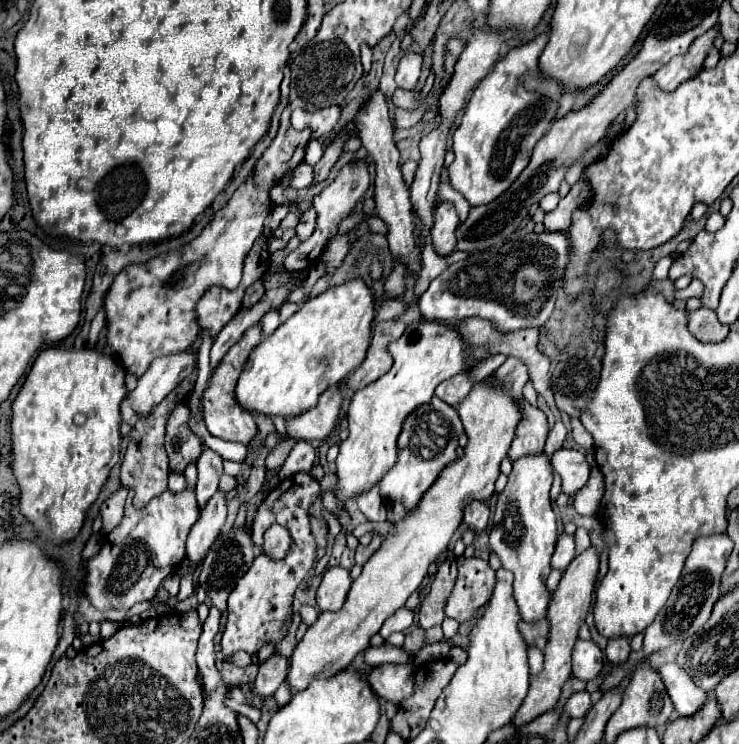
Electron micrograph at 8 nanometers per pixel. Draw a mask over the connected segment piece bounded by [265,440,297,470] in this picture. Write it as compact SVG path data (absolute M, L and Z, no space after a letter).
M285 440L285 442L281 442L281 444L267 456L267 460L265 460L267 470L279 468L279 466L285 462L285 458L287 458L287 454L289 454L289 450L293 448L295 442L297 442L297 440Z

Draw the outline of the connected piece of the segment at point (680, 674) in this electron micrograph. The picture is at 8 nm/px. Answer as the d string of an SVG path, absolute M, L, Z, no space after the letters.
M679 664L659 666L657 674L661 676L665 690L667 690L675 710L679 712L679 716L691 716L707 700L707 692L697 688L695 682L691 680L691 676Z

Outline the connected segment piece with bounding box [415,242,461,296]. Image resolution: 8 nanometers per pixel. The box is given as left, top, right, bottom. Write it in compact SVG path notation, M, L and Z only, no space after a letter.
M427 242L427 244L425 244L425 250L423 250L423 278L419 278L419 282L415 284L415 294L421 296L423 290L429 286L429 282L431 282L433 278L437 278L443 270L447 270L447 266L449 266L451 262L457 262L459 258L461 258L461 252L457 252L457 250L455 250L451 256L439 256L439 254L433 250L431 242Z

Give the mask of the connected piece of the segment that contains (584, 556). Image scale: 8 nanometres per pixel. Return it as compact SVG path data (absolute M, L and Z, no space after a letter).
M589 546L585 552L573 558L573 562L567 566L557 590L551 594L547 620L551 624L551 640L545 648L545 668L539 674L539 678L531 678L531 688L527 694L527 702L523 702L523 710L519 710L519 718L515 718L515 726L519 722L529 722L531 718L551 710L561 696L561 688L571 676L571 652L575 648L575 642L579 640L579 626L587 618L587 610L593 598L595 580L599 574L599 552L597 548Z

